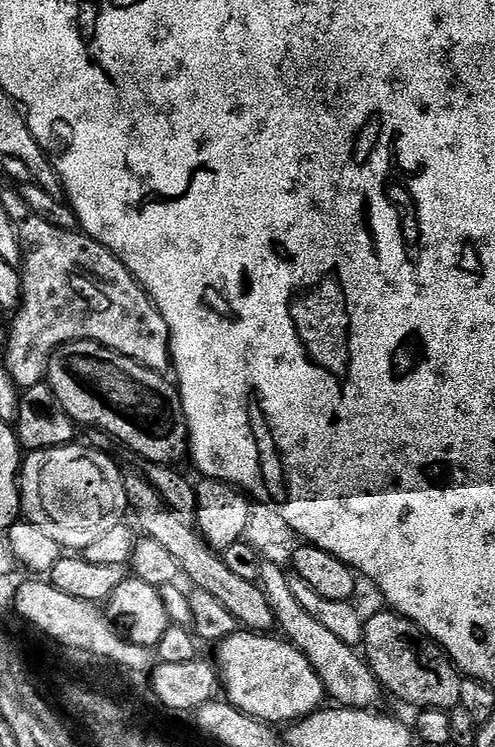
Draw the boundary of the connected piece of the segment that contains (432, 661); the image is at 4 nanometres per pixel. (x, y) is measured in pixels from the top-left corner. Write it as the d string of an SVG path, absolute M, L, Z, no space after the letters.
M391 610L370 615L364 621L362 655L375 674L381 689L413 710L432 709L451 713L459 709L462 673L448 653L418 627L413 620Z

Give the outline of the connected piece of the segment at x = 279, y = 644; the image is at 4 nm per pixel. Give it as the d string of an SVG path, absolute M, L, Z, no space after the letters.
M237 630L233 636L215 645L214 652L216 652L214 667L227 703L233 704L235 708L256 720L263 720L272 726L277 726L276 724L288 726L297 720L303 720L312 712L320 711L325 703L324 683L322 678L318 678L314 666L306 662L306 654L299 652L293 644L289 644L279 635Z

